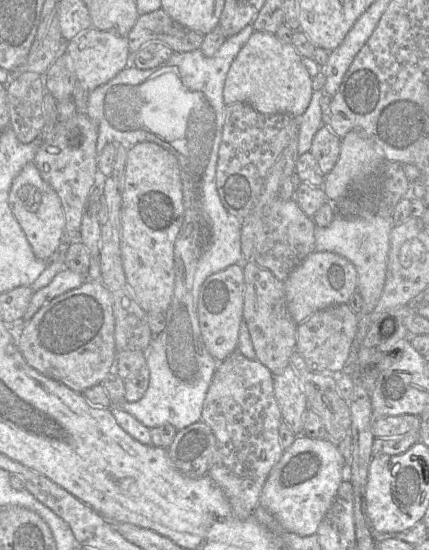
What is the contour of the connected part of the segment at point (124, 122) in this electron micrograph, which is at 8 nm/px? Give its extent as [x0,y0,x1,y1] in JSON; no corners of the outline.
[86,24,253,431]

